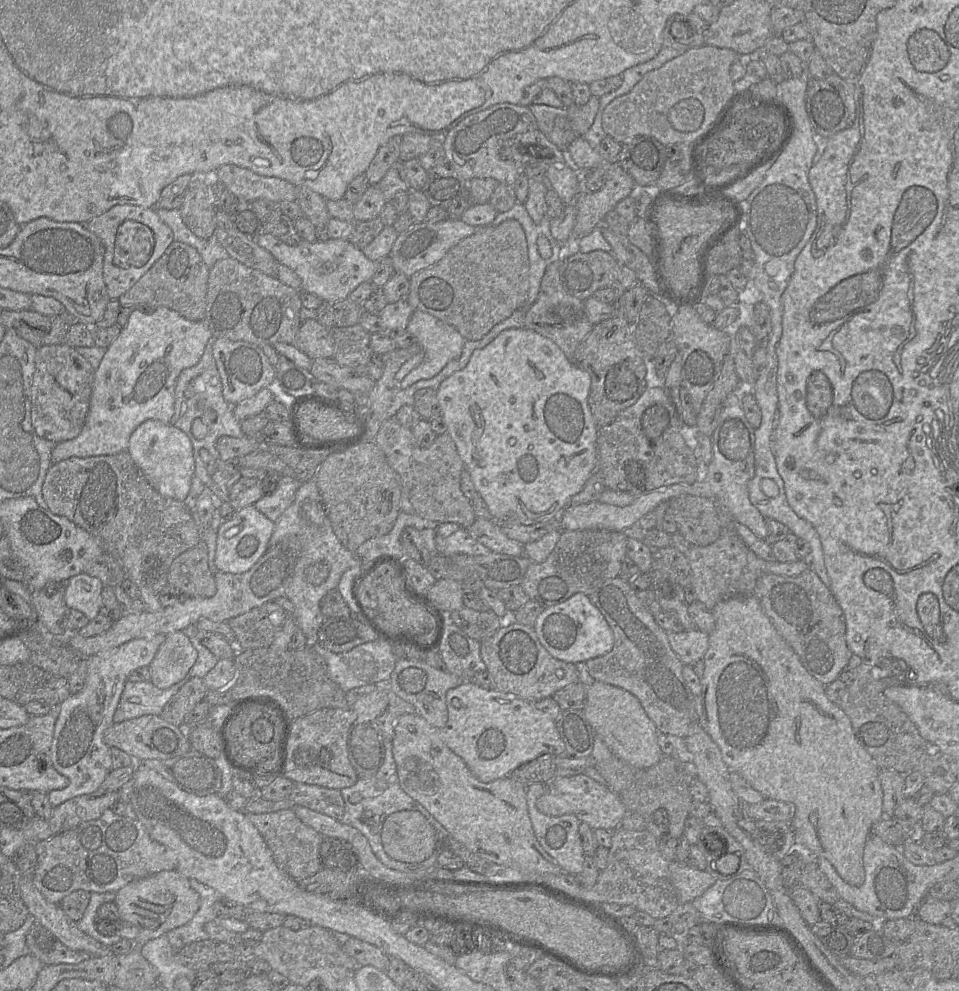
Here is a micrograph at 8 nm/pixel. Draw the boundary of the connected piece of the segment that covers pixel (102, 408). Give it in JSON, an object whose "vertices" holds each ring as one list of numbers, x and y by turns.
{"vertices":[[157,307,151,314,134,311,118,337,106,348,95,369,89,410,80,434,57,443,51,461,58,463,70,457,113,455,127,451,129,438,144,421,159,420,170,424,175,408,175,385,182,370,196,365,201,359,212,333,205,321,191,321,167,307]]}

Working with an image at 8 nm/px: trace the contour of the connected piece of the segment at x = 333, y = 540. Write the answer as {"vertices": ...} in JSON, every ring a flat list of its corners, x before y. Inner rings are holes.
{"vertices":[[310,480,302,483,295,494,293,503,275,522,274,532,269,540,269,546,276,546,285,537,300,537,302,551,295,566,291,581,286,589,285,597,294,605,294,611,290,617,305,635,306,646,311,648,318,643,318,632,324,622,324,616,320,608,320,600,328,591,337,589,342,575,347,570,353,567,360,567,361,570,367,569,374,561,385,555,391,555,404,560,405,553,401,545,401,534,407,527,414,527,418,530,432,529,437,535,441,535,445,538,461,528,460,525,456,523,430,521,419,517,417,514,407,514,400,511,389,533,367,540,355,551,350,551,337,538,328,518,325,523,321,525,308,523,303,518,303,503,317,501,321,501,321,499,316,482]]}

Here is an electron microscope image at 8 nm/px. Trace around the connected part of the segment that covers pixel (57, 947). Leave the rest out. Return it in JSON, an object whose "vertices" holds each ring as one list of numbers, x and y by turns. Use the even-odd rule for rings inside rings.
{"vertices":[[34,922,26,935,28,953,45,965,78,964,90,956,84,952,73,951,63,945,50,931]]}

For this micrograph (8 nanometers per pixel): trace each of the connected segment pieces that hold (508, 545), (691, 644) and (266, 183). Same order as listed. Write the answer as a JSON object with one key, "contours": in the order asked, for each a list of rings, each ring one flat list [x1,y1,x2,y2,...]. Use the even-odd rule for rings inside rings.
{"contours":[[[476,518,475,522,466,529,479,543,490,551,511,556,524,556,524,544,508,538,498,522]],[[699,629,667,632,667,636,672,650,684,665,693,666,703,659,709,647,709,634]],[[233,164,219,167,215,172,218,181,236,197,253,202,266,199,274,203,296,201,298,192,292,183,277,177,265,177]]]}

